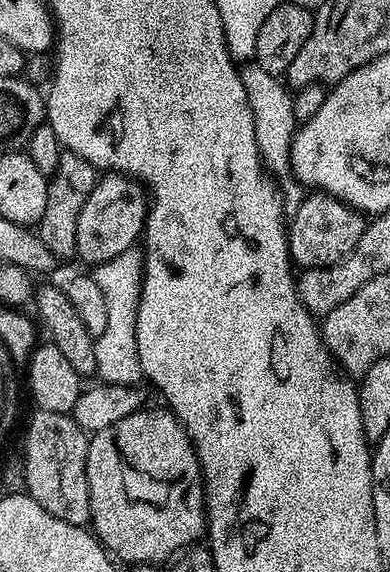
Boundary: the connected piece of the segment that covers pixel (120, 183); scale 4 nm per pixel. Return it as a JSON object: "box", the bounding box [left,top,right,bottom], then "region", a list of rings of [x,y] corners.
{"box":[75,172,148,267],"region":[[[112,172],[100,176],[93,191],[89,191],[89,199],[85,199],[85,207],[81,207],[81,216],[77,219],[75,257],[88,267],[117,259],[121,251],[132,248],[142,238],[148,208],[148,194],[134,177]]]}

